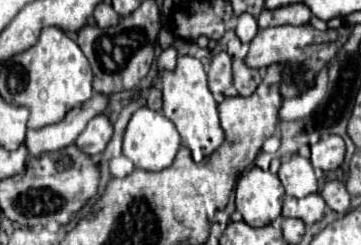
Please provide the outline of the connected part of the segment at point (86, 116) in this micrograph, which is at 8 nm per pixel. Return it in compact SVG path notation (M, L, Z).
M96 93L90 101L70 109L60 123L54 123L42 129L28 129L26 145L30 153L42 155L44 151L58 151L62 147L68 147L84 131L86 123L92 117L104 113L106 107L108 107L108 97L102 93Z

